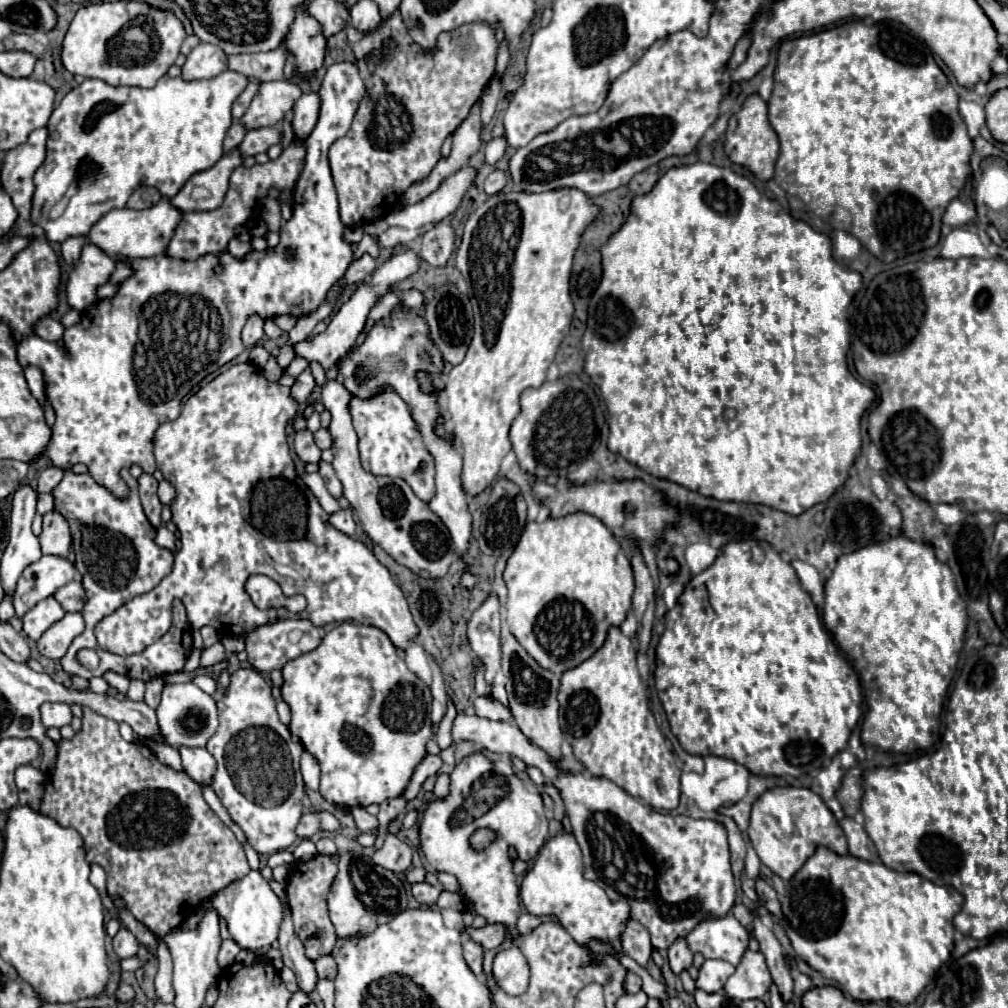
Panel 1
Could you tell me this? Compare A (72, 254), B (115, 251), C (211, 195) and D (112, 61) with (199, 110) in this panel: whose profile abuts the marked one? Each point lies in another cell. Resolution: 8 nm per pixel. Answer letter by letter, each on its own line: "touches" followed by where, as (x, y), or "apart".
A: touches (72, 236)
B: touches (102, 216)
C: touches (195, 174)
D: touches (127, 85)

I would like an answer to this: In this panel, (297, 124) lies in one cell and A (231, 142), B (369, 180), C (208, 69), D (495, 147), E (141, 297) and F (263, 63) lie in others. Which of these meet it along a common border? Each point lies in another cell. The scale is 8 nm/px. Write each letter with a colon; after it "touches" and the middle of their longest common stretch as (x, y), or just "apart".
A: apart
B: apart
C: apart
D: apart
E: touches (317, 118)
F: apart

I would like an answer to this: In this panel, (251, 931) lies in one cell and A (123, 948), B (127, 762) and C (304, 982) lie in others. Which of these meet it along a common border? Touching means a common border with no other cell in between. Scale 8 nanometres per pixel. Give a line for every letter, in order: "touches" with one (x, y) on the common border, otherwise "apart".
A: apart
B: touches (231, 882)
C: touches (279, 924)

